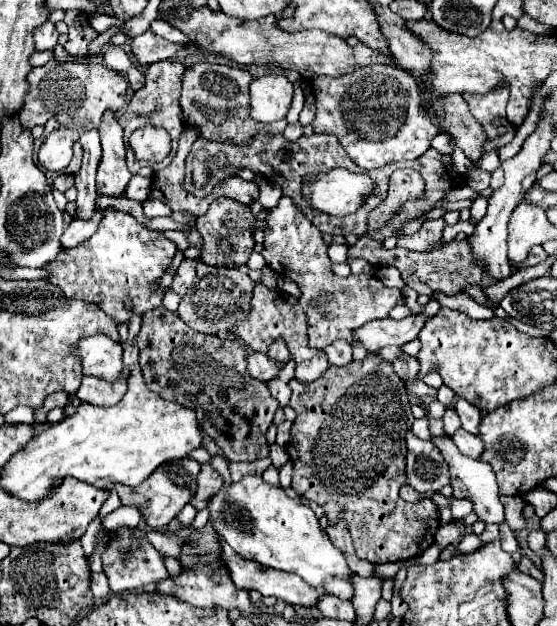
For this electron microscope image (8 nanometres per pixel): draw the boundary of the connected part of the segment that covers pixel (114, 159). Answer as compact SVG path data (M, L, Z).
M111 110L105 112L99 132L101 132L103 158L99 162L99 172L97 172L97 192L103 196L121 196L133 174L125 164L123 128L119 126Z

